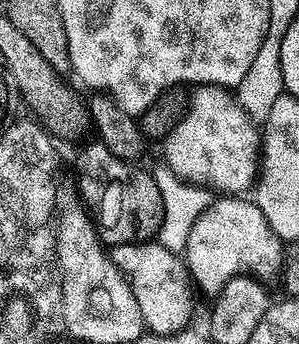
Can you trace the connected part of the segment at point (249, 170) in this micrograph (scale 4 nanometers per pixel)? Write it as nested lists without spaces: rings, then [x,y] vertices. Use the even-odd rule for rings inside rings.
[[[200,85],[191,93],[191,103],[187,108],[185,119],[181,119],[181,123],[177,123],[177,127],[173,127],[173,131],[169,131],[169,135],[163,138],[161,142],[163,155],[167,159],[166,166],[172,169],[179,177],[192,183],[200,183],[205,187],[214,187],[220,189],[219,193],[223,195],[243,195],[254,186],[259,175],[259,162],[261,160],[261,133],[257,128],[256,122],[251,120],[247,112],[239,106],[236,94],[230,88],[222,85]]]

